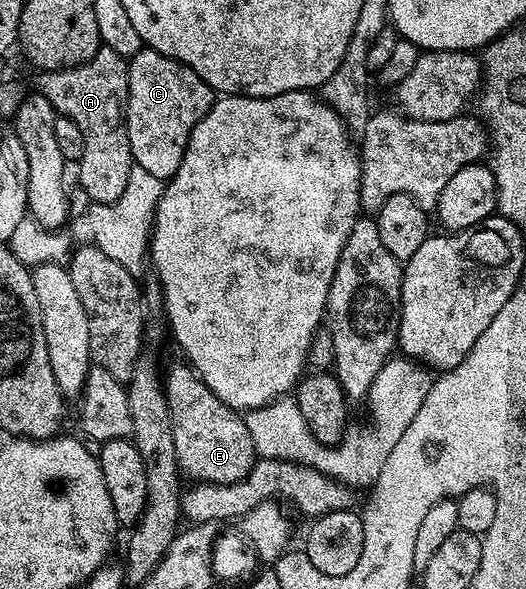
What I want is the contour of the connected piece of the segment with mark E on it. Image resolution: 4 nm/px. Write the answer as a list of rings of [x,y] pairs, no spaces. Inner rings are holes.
[[[189,364],[174,365],[164,373],[172,439],[176,439],[178,468],[194,483],[231,485],[242,481],[254,466],[256,454],[243,418],[216,396]]]

